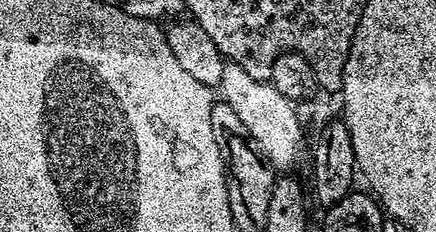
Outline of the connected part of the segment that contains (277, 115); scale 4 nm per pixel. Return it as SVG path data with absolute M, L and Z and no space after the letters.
M225 61L222 68L218 94L223 101L230 104L230 108L234 108L234 112L238 112L238 120L246 124L248 137L268 165L280 172L287 171L284 169L295 160L296 153L304 142L304 130L300 127L300 118L296 115L297 107L293 102L282 96L282 92L278 92L278 88L274 88L271 81L250 76L246 68L229 61Z

